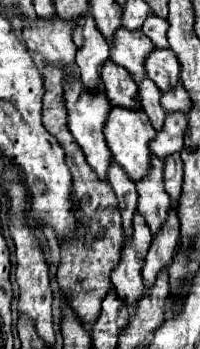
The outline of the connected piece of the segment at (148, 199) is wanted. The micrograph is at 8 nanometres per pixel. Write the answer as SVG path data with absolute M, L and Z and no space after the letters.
M151 155L151 169L141 181L137 181L137 193L139 193L137 209L147 219L147 225L155 235L161 229L163 221L167 219L171 207L171 199L163 189L163 161L159 157Z

